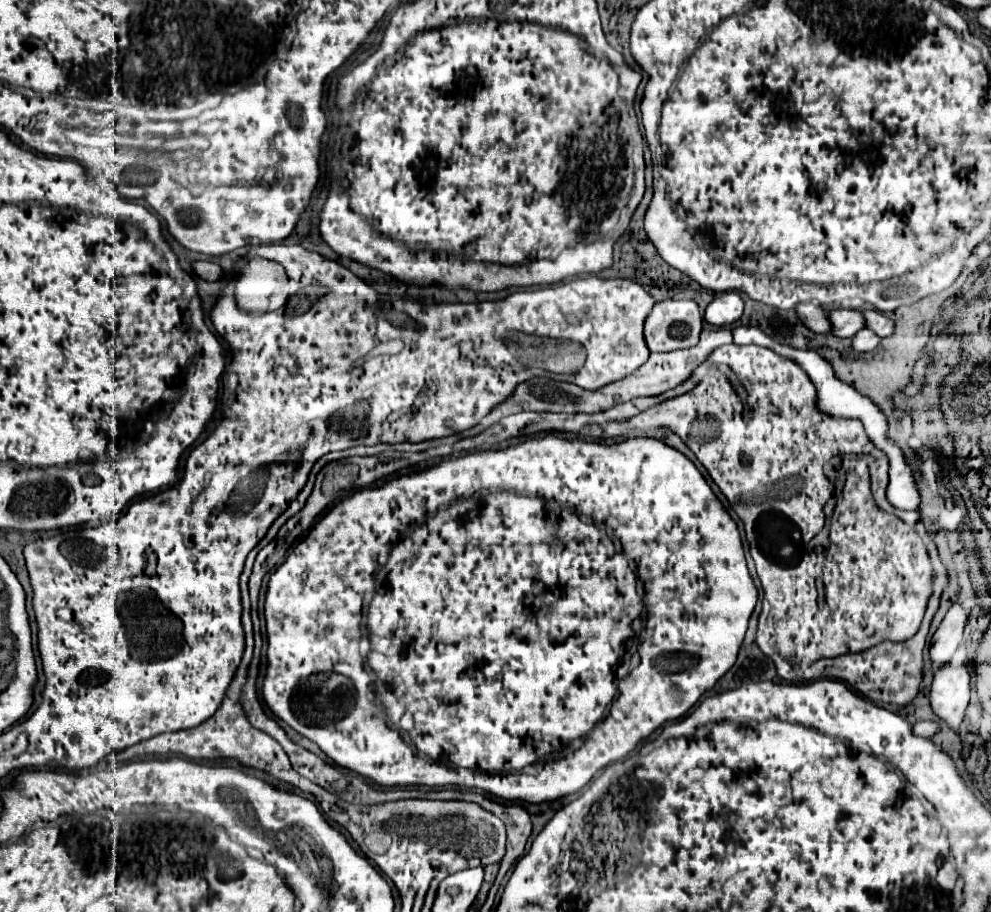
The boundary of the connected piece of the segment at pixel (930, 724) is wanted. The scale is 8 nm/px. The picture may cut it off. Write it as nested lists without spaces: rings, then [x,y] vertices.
[[[918,721],[912,725],[912,733],[918,737],[926,737],[926,739],[932,737],[938,729],[940,729],[940,725],[934,721]]]

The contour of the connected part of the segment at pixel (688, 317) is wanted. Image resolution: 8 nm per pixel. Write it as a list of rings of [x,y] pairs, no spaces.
[[[666,299],[652,307],[644,323],[644,339],[650,351],[686,349],[698,343],[702,315],[694,301]]]

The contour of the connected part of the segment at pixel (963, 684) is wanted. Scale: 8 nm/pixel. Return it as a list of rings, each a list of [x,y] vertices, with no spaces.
[[[970,661],[958,667],[946,663],[934,673],[934,681],[928,691],[934,715],[940,717],[940,721],[944,721],[952,731],[958,731],[964,721],[964,711],[970,701],[970,667]]]

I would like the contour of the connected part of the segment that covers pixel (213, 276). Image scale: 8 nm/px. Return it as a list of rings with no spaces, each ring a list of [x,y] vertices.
[[[194,261],[192,271],[194,271],[194,275],[198,275],[204,281],[218,281],[222,277],[220,265],[210,263],[210,261]]]

